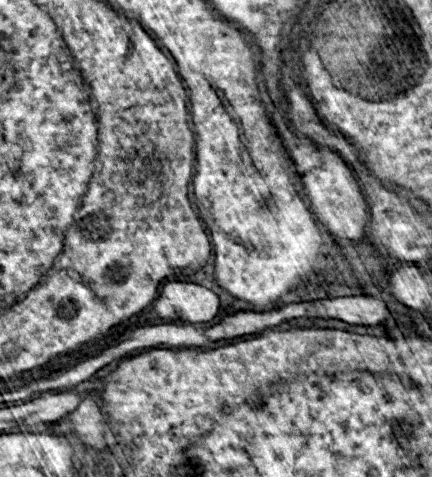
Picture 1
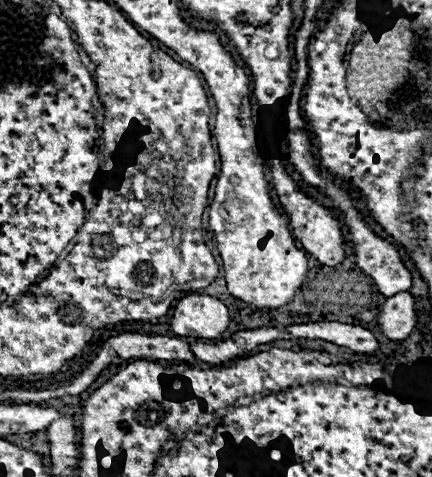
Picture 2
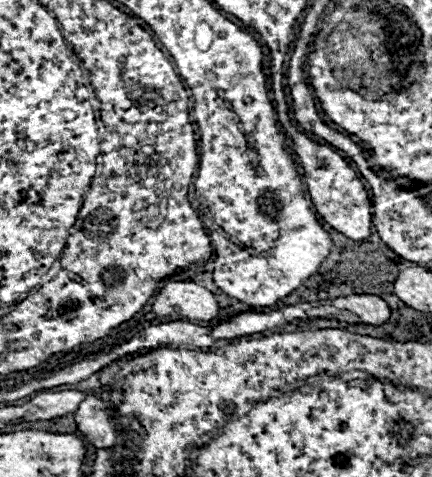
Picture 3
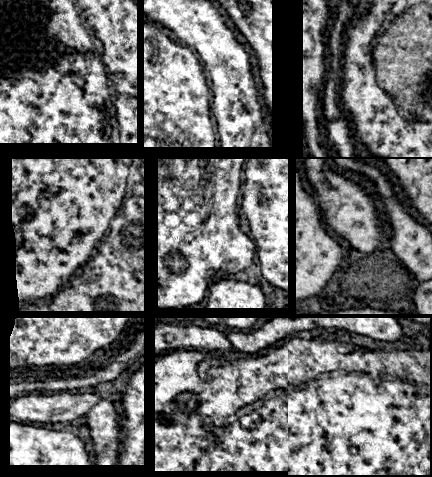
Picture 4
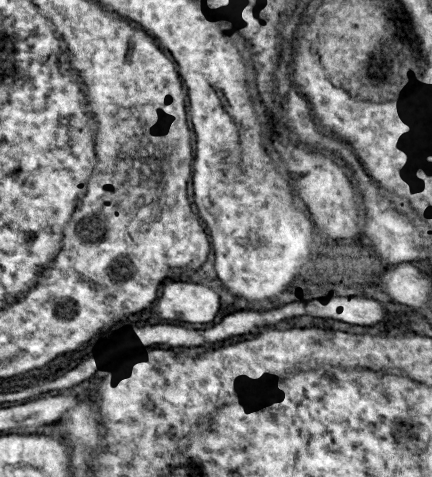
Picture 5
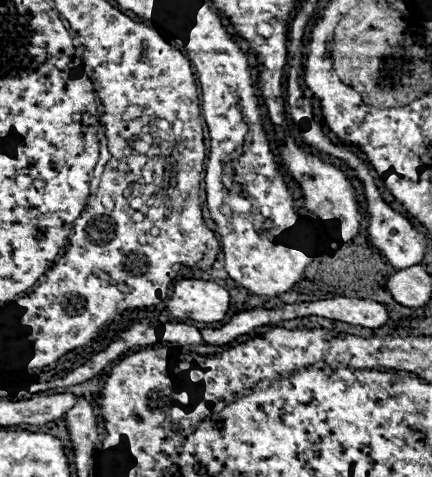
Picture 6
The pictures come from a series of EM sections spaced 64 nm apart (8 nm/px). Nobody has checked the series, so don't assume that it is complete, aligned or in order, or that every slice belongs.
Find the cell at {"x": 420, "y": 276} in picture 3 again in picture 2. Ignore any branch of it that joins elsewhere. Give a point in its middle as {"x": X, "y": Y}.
{"x": 398, "y": 317}

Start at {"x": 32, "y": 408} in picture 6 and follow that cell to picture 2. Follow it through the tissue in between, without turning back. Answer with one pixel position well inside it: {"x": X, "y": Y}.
{"x": 10, "y": 420}

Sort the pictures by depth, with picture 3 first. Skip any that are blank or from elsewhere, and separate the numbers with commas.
3, 1, 5, 6, 4, 2

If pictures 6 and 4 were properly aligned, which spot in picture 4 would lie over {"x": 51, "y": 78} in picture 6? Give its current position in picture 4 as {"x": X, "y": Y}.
{"x": 71, "y": 71}

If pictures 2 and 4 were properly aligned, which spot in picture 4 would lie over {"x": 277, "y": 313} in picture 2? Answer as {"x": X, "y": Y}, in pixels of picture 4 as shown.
{"x": 305, "y": 301}

